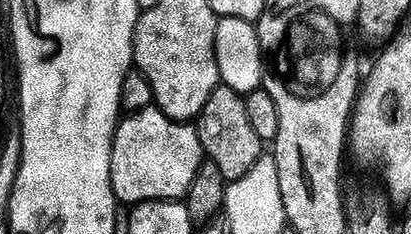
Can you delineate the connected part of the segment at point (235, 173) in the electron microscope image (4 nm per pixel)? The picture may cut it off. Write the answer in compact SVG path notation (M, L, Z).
M222 86L213 90L209 102L205 102L205 110L197 117L197 127L204 157L217 165L228 182L245 178L265 154L265 141L257 138L249 123L244 93Z

